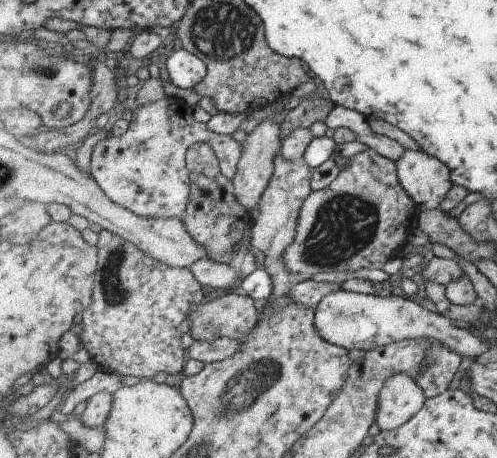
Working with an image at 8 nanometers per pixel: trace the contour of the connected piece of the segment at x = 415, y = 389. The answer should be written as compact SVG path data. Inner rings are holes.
M395 373L385 383L379 409L377 423L381 431L393 431L413 419L423 407L427 397L420 385L407 373Z

